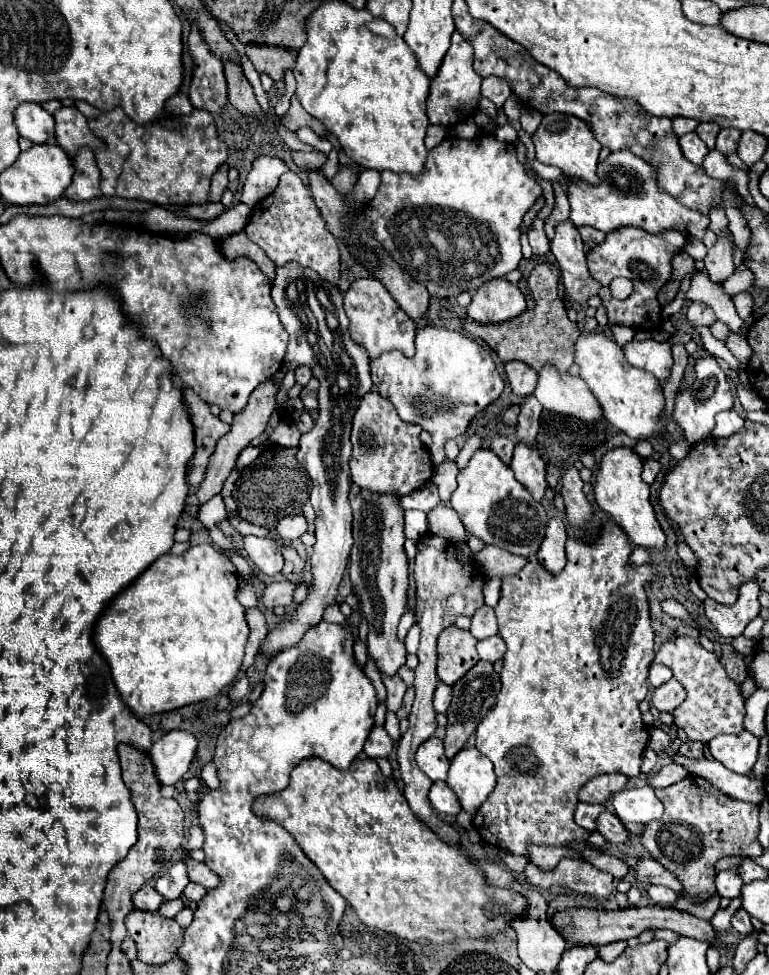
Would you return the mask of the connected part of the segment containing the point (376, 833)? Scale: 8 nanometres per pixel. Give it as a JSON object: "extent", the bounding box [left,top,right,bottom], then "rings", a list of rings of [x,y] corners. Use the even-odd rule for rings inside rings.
{"extent":[252,757,528,945],"rings":[[[312,757],[312,759],[302,759],[296,769],[292,771],[290,775],[290,785],[276,793],[276,795],[260,795],[256,797],[254,805],[252,805],[252,811],[256,815],[268,815],[272,819],[276,819],[278,823],[284,825],[284,829],[288,829],[298,845],[304,849],[306,857],[312,859],[316,863],[316,867],[322,871],[322,875],[328,879],[328,883],[350,903],[350,907],[354,907],[356,915],[368,925],[368,927],[374,927],[374,929],[380,929],[380,931],[386,931],[386,933],[392,933],[400,939],[408,939],[408,941],[418,941],[418,939],[426,939],[430,941],[432,945],[448,945],[456,939],[496,939],[500,935],[504,935],[504,931],[512,925],[512,919],[516,919],[516,915],[524,915],[524,907],[528,907],[528,903],[524,903],[524,897],[520,893],[514,893],[514,891],[508,891],[508,889],[500,889],[500,887],[488,887],[488,883],[484,881],[484,875],[482,875],[482,869],[476,867],[476,863],[472,863],[472,859],[458,847],[452,847],[450,843],[444,843],[444,839],[440,839],[440,835],[432,833],[432,829],[428,829],[426,823],[422,823],[410,809],[408,801],[404,799],[404,793],[398,789],[396,781],[392,777],[386,777],[378,763],[372,761],[372,759],[356,759],[348,771],[338,771],[336,767],[332,767],[330,763],[318,759],[318,757]]]}

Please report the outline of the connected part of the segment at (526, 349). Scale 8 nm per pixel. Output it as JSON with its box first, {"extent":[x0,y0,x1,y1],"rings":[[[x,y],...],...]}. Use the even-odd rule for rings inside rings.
{"extent":[464,263,580,373],"rings":[[[552,263],[536,265],[528,277],[528,287],[536,297],[536,307],[532,311],[524,311],[520,317],[496,325],[480,325],[466,319],[464,329],[484,339],[504,363],[516,359],[516,361],[524,361],[536,371],[540,371],[544,365],[552,365],[560,373],[566,373],[568,367],[574,363],[572,343],[576,341],[576,335],[580,335],[580,329],[576,321],[570,321],[566,317],[564,301],[558,297],[558,281],[560,281],[560,271],[556,265]]]}

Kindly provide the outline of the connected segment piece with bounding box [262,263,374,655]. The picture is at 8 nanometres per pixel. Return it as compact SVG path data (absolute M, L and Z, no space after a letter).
M288 263L276 267L276 277L272 283L272 299L278 307L280 321L290 335L288 351L284 357L286 369L296 369L298 365L308 365L312 375L320 381L320 415L314 429L300 437L298 463L306 467L312 479L310 503L316 511L316 545L310 557L314 587L308 597L298 605L292 621L278 625L264 639L262 649L270 655L278 653L282 647L294 645L302 635L322 621L322 611L336 601L336 589L342 581L348 555L352 549L352 509L348 499L350 489L350 469L348 459L352 455L350 429L352 415L360 405L360 399L372 389L370 361L366 351L350 339L348 317L342 309L342 293L338 287L322 281L312 269L300 267L298 263Z

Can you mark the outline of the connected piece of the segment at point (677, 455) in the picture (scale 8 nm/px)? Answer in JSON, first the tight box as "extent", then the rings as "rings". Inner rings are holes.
{"extent":[668,439,690,461],"rings":[[[672,439],[672,441],[668,443],[668,453],[670,453],[676,461],[684,459],[684,457],[686,457],[686,453],[688,453],[688,449],[690,449],[690,445],[688,445],[688,443],[684,443],[684,439],[682,439],[682,441]]]}

